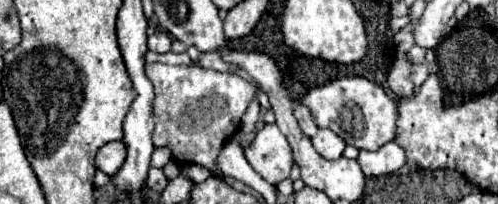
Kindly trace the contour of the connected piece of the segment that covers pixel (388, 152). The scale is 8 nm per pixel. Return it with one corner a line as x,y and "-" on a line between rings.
389,141
375,153
359,151
357,161
359,161
359,165
361,165
365,175
379,177
379,175
399,171
407,163
407,153
395,141

